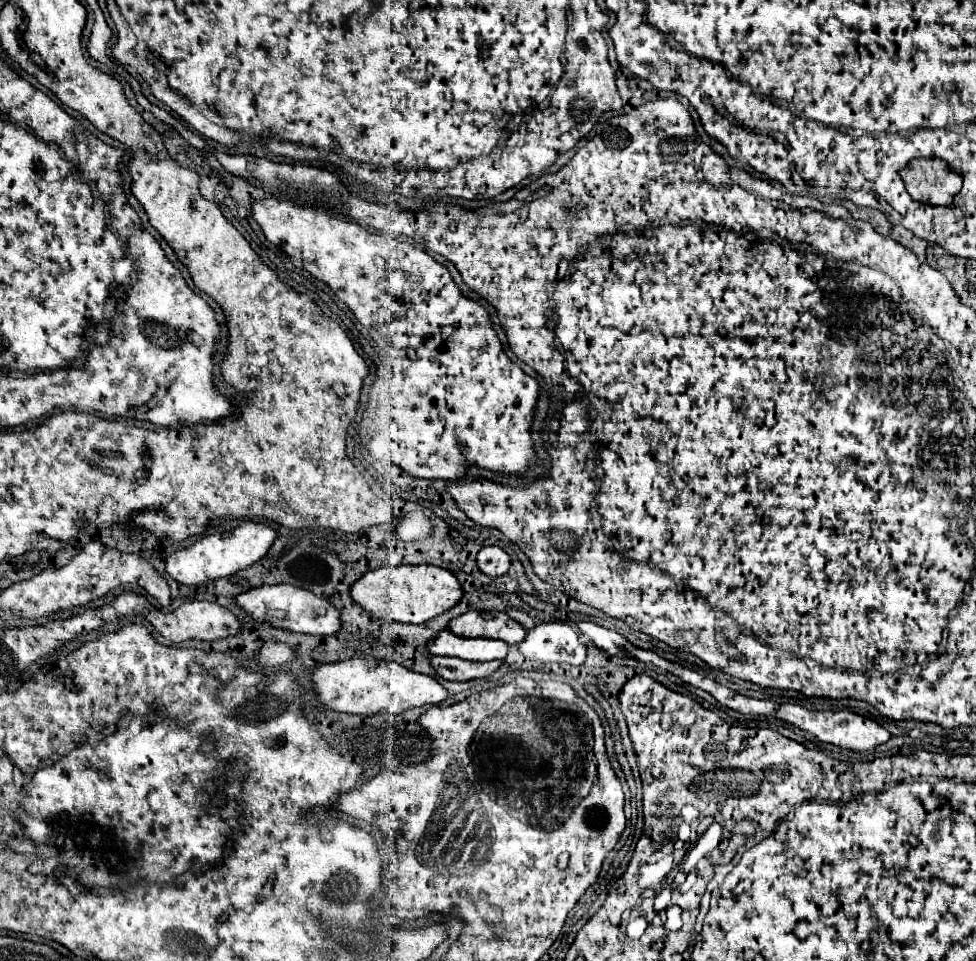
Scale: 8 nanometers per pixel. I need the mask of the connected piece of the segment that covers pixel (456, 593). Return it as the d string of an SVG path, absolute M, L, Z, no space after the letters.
M401 564L401 566L383 566L373 572L363 574L351 586L351 598L367 610L371 616L381 620L397 620L405 624L423 624L441 612L459 604L463 590L453 572L429 566L429 564Z

